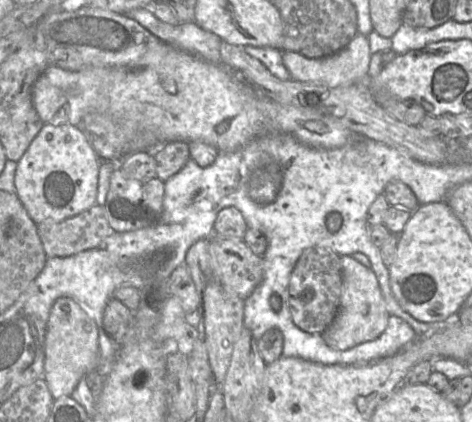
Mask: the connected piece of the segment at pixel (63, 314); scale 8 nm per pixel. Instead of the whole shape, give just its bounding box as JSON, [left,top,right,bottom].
[43,298,98,399]

